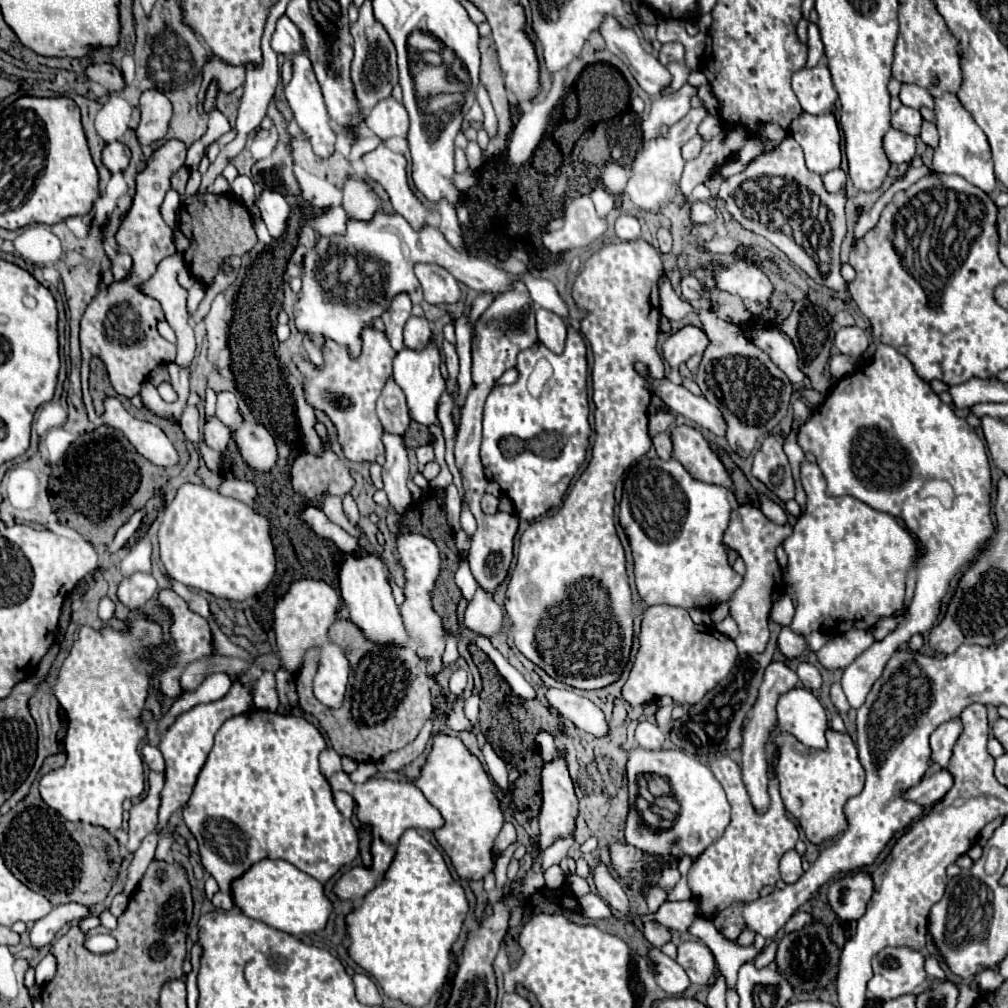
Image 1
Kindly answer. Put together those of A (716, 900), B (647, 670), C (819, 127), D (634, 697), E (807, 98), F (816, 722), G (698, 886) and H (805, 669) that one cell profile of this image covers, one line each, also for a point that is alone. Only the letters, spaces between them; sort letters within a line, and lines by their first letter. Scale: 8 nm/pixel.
A G
B D
C
E
F
H

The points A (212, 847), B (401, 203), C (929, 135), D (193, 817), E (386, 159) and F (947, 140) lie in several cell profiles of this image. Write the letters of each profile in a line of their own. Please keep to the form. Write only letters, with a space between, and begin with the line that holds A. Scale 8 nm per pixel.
A D
B E
C
F

